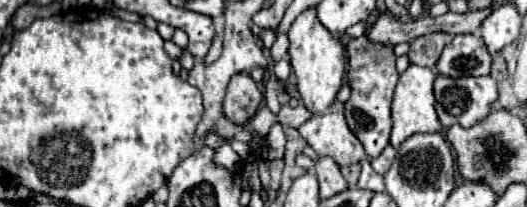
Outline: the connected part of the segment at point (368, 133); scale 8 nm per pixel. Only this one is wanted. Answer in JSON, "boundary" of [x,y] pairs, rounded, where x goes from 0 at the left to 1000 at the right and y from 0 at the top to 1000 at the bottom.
{"boundary":[[[694,169],[668,188],[657,217],[660,246],[660,314],[664,314],[664,420],[668,459],[653,507],[657,585],[668,623],[668,643],[683,671],[691,700],[691,729],[710,768],[729,729],[740,671],[740,498],[744,498],[744,440],[755,401],[755,343],[751,343],[751,275],[744,256],[744,227],[721,217],[721,208],[702,208]]]}

